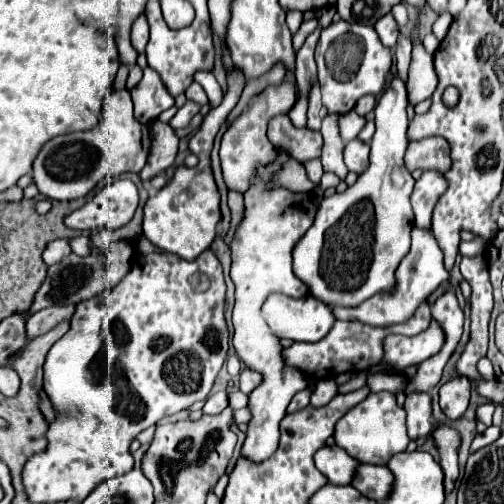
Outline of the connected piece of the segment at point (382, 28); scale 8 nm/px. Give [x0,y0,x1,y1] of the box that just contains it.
[376,13,398,47]

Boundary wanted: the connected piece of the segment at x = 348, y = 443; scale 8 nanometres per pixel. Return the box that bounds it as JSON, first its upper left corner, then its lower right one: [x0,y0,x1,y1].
[334,391,410,465]

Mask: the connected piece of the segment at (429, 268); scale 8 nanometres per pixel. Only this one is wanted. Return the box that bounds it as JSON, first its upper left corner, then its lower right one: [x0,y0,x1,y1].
[332,225,450,327]

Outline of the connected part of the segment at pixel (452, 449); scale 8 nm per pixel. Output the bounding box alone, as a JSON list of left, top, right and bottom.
[432,423,460,493]

